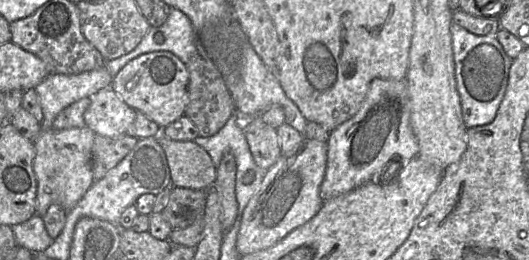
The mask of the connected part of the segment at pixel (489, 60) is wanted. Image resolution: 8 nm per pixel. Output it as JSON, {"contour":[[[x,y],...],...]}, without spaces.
{"contour":[[[451,23],[455,80],[467,129],[492,122],[505,95],[512,60],[495,35],[476,35]]]}

